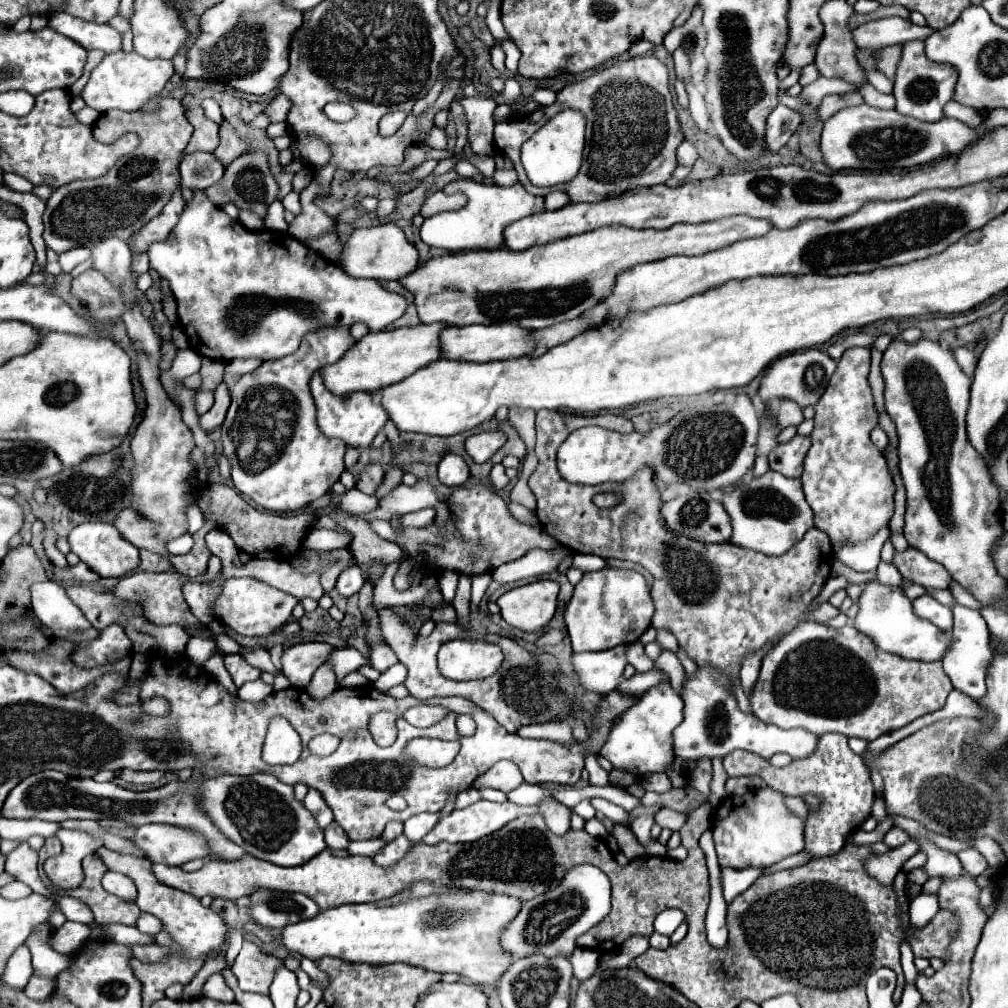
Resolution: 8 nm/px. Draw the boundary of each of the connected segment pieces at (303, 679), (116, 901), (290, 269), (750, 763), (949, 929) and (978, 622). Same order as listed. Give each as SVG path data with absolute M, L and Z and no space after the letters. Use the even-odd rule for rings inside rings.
M296 643L284 647L282 673L290 679L292 687L306 687L314 671L328 659L332 645L328 643Z
M88 855L82 861L82 869L84 869L84 881L80 883L80 887L72 891L60 891L60 895L72 895L82 903L86 903L92 909L98 925L104 923L134 925L136 917L140 915L140 909L134 903L114 897L100 885L100 877L108 871L102 859L98 855Z
M200 189L192 191L192 201L186 203L168 241L152 243L148 247L148 257L152 269L170 283L190 347L210 359L280 359L296 351L304 333L310 333L320 325L350 327L354 323L366 323L370 331L380 331L400 319L408 309L404 295L384 289L376 279L350 277L338 265L332 265L288 233L244 229L240 221L230 219L224 209L216 207Z
M826 733L820 737L818 749L812 757L796 759L790 765L776 769L766 759L748 753L748 751L736 751L724 757L724 769L728 777L742 777L742 775L758 775L766 781L768 787L784 793L784 795L796 795L804 797L804 793L816 793L820 797L820 807L816 811L810 811L806 821L806 851L810 851L814 857L824 855L836 855L842 847L846 837L860 829L860 825L870 815L872 803L874 803L874 785L870 781L870 773L862 761L860 755L852 753L848 745L848 737Z
M938 911L938 915L928 923L928 927L916 931L910 927L908 943L916 957L944 957L950 945L950 937L956 931L956 919L950 911Z
M954 605L952 611L954 611L952 643L946 649L946 653L942 655L940 663L942 663L942 667L946 671L946 675L950 677L952 685L958 691L966 693L972 699L982 699L986 695L986 683L984 683L986 671L988 671L988 665L990 665L992 655L994 655L994 649L992 649L990 639L988 639L986 621L982 619L980 611L974 611L974 609L962 607L962 605Z

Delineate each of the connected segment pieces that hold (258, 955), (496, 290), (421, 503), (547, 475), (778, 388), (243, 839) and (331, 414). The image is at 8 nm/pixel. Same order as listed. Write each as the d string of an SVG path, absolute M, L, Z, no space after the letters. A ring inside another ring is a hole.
M244 939L244 945L232 963L232 973L238 977L242 991L268 995L274 969L278 965L282 965L280 959L264 953L256 943Z
M724 217L700 225L674 225L666 231L608 227L524 251L464 251L434 257L400 283L414 293L417 314L424 324L448 321L464 327L512 323L528 329L544 329L576 319L600 303L616 285L616 277L634 265L672 255L708 253L732 245L732 241L760 237L768 233L768 229L772 229L768 221L752 217Z
M418 481L416 485L398 485L394 487L386 497L380 499L380 505L364 515L358 515L364 521L374 521L374 519L384 519L390 521L394 515L404 515L412 513L424 507L434 507L437 512L435 521L443 525L448 520L450 512L448 506L443 501L438 501L434 487L428 481Z
M538 411L536 413L536 455L540 459L538 469L532 473L528 485L532 493L536 495L538 509L536 515L542 523L542 529L552 535L558 543L572 549L574 553L592 553L598 557L616 557L616 559L628 559L634 563L640 563L646 571L654 577L654 589L652 589L652 601L654 601L654 617L652 627L670 629L678 643L686 649L688 657L694 659L698 665L710 663L728 673L728 677L734 681L740 673L740 665L744 655L758 651L772 639L776 639L782 633L790 633L802 615L808 611L814 597L818 597L824 581L830 577L830 565L832 565L832 545L824 531L812 527L790 551L778 557L768 557L764 553L756 553L752 549L736 547L732 543L700 543L694 539L688 539L680 533L668 531L662 515L660 515L660 491L654 481L654 473L648 467L642 467L638 473L634 473L628 481L622 483L602 483L602 485L574 485L560 477L556 469L556 451L566 441L566 437L580 427L586 425L598 425L608 427L612 431L620 433L632 433L634 425L630 419L622 415L566 415L558 411ZM600 491L616 491L624 497L624 501L612 509L598 509L592 503L592 497Z
M808 349L808 351L784 355L784 357L776 359L764 371L764 377L762 377L760 389L758 389L758 397L762 399L762 403L766 405L766 411L770 415L776 415L778 401L782 401L782 399L790 399L790 401L798 403L802 409L814 407L816 401L822 397L824 389L828 387L828 381L832 377L834 369L836 369L836 361L832 357L828 357L826 353L822 353L820 349Z
M220 775L204 779L198 787L198 805L220 829L220 833L256 859L282 867L296 867L326 849L324 831L316 825L312 813L294 799L292 787L284 785L274 775Z
M320 369L314 371L314 375L312 375L312 379L310 379L310 391L312 391L312 397L314 397L314 401L316 401L318 425L320 425L322 433L324 433L326 437L340 437L340 439L344 439L346 445L352 445L352 447L368 447L368 445L372 443L372 439L376 437L376 433L378 433L378 431L384 427L384 423L388 421L388 413L386 413L386 409L380 405L380 401L374 399L374 393L358 391L358 393L350 393L348 397L334 395L334 393L330 393L330 391L324 387Z

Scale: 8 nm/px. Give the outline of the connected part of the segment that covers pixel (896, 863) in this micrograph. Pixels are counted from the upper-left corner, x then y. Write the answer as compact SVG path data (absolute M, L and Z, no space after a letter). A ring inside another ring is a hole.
M908 841L900 847L890 849L884 855L870 855L868 859L864 859L864 869L880 885L890 887L890 885L894 885L894 879L896 879L898 871L902 869L904 861L910 859L914 853L918 853L918 845L914 841Z

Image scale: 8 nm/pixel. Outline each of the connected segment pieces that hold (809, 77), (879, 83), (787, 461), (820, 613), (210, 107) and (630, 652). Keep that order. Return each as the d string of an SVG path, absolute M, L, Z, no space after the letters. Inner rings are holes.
M808 65L808 67L804 67L804 69L802 69L802 75L800 75L800 85L802 85L802 87L808 86L816 81L818 77L820 77L820 73L818 73L816 65Z
M870 71L868 83L874 85L880 93L892 93L892 81L884 73L880 73L880 71L874 71L874 73Z
M796 435L792 441L778 445L770 453L770 469L780 471L786 477L800 477L808 449L810 449L810 439Z
M820 605L816 611L814 611L814 621L818 621L818 623L824 623L824 621L828 621L828 619L832 619L832 617L836 617L840 611L836 609L836 607L832 607L832 605Z
M202 99L200 107L204 109L204 115L206 115L208 119L212 119L212 121L222 121L220 107L218 107L218 103L216 103L214 99Z
M640 641L627 645L626 657L637 672L648 671L653 668L654 663L651 661L644 652L644 645Z

